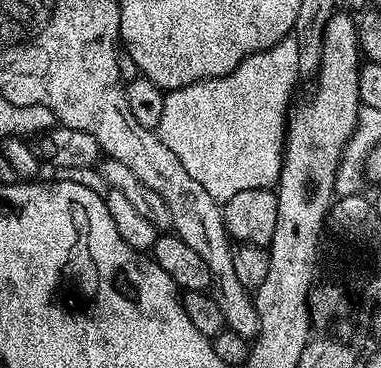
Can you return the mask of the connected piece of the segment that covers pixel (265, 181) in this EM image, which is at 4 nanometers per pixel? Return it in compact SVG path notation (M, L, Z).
M289 34L274 46L258 54L250 54L230 74L199 80L190 86L171 89L164 97L160 141L182 162L190 178L218 202L234 198L242 190L272 188L280 179L284 165L284 133L288 123L292 91L301 79L298 66L298 40Z

